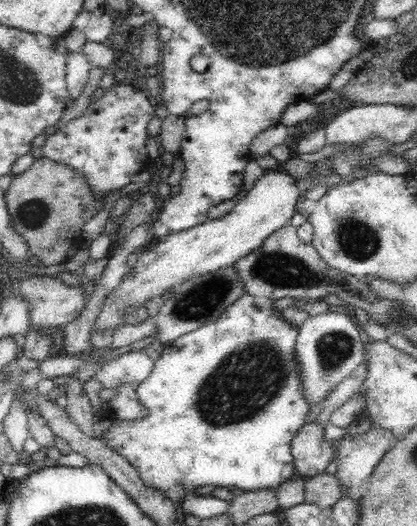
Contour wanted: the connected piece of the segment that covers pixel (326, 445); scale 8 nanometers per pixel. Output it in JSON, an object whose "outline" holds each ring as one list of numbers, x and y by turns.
{"outline":[[311,421,303,424,303,427,297,431,295,437,291,441,291,456,293,456,293,464,297,473,305,475,305,477,313,477,317,474,322,474,327,471,327,466,335,460,335,442,328,441,325,438,325,425]]}

